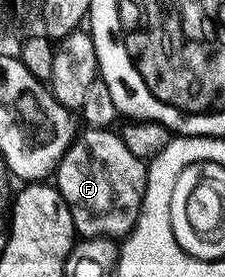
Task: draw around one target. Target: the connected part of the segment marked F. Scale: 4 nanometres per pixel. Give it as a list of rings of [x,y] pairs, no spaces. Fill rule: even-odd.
[[[84,129],[84,134],[74,139],[63,159],[55,167],[53,185],[61,192],[69,212],[73,216],[76,235],[85,238],[113,238],[122,240],[130,234],[131,229],[137,224],[137,216],[144,213],[143,193],[147,190],[147,174],[149,166],[144,159],[133,156],[129,148],[119,138],[114,129],[93,130]]]

